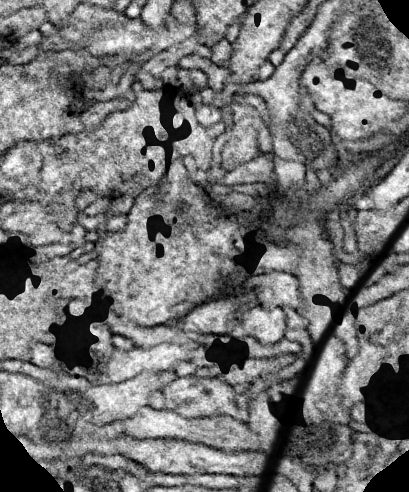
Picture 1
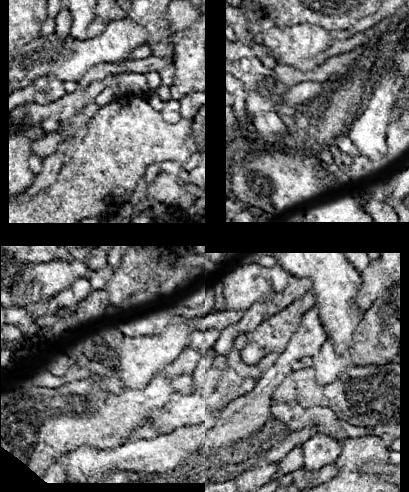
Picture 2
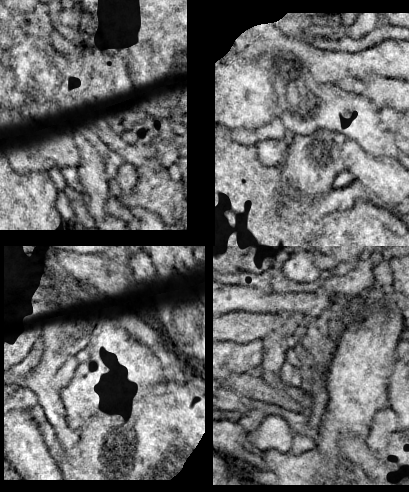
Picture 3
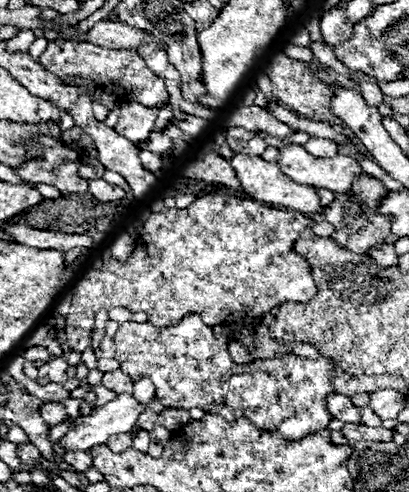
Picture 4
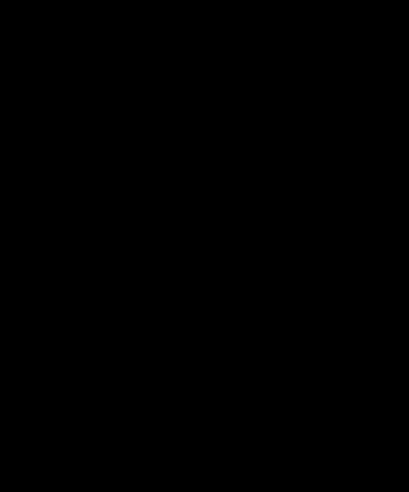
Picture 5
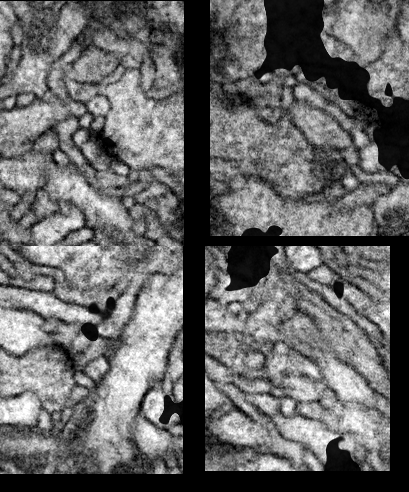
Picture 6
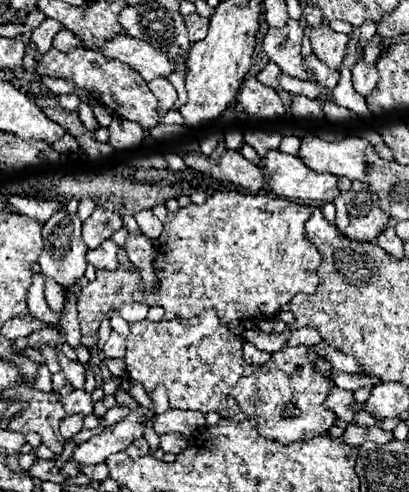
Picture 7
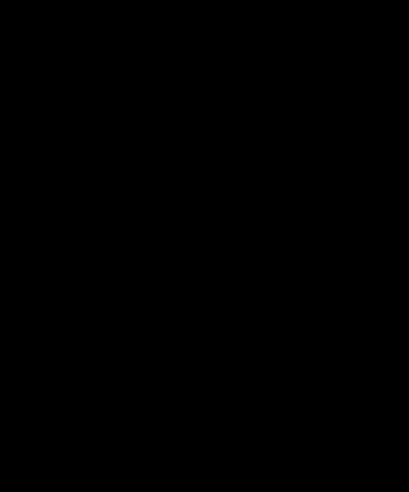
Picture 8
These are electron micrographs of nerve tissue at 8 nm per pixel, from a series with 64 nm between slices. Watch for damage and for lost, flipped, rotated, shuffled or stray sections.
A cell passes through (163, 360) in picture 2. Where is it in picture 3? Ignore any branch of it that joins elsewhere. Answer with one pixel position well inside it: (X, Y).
(391, 178)

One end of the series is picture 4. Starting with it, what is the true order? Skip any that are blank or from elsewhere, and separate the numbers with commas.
4, 7, 3, 1, 6, 2

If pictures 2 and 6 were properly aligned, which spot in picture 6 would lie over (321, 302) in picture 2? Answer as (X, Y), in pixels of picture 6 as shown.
(177, 320)

